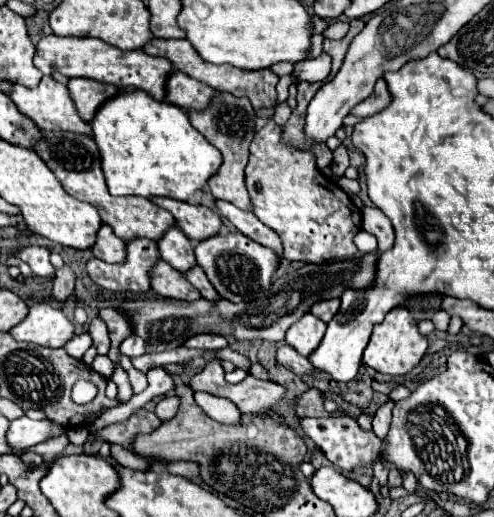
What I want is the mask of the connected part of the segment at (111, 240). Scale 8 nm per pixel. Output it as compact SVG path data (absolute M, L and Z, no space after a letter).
M103 224L99 234L97 234L97 244L93 246L93 256L109 262L109 264L117 264L117 262L125 262L125 242L121 238L115 236L115 232Z

